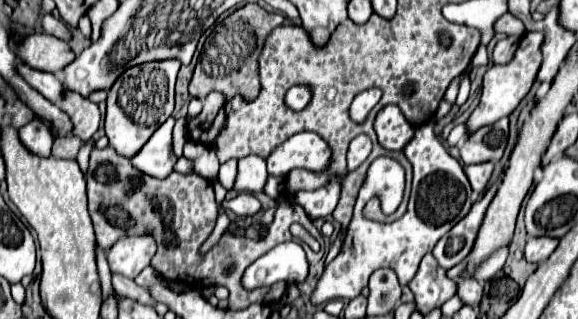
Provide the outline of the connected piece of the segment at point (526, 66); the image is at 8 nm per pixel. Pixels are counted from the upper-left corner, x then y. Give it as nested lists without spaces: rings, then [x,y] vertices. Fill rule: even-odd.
[[[525,33],[519,41],[519,49],[513,57],[511,63],[507,65],[491,65],[491,69],[485,73],[483,77],[483,95],[481,95],[481,103],[477,105],[477,109],[471,113],[471,117],[467,119],[467,135],[471,131],[477,131],[479,127],[485,127],[485,125],[491,125],[495,121],[499,121],[501,117],[509,117],[517,105],[525,99],[525,95],[529,93],[533,81],[531,81],[531,37],[533,41],[539,41],[535,43],[537,49],[539,49],[539,55],[541,55],[541,41],[543,41],[543,33]]]

